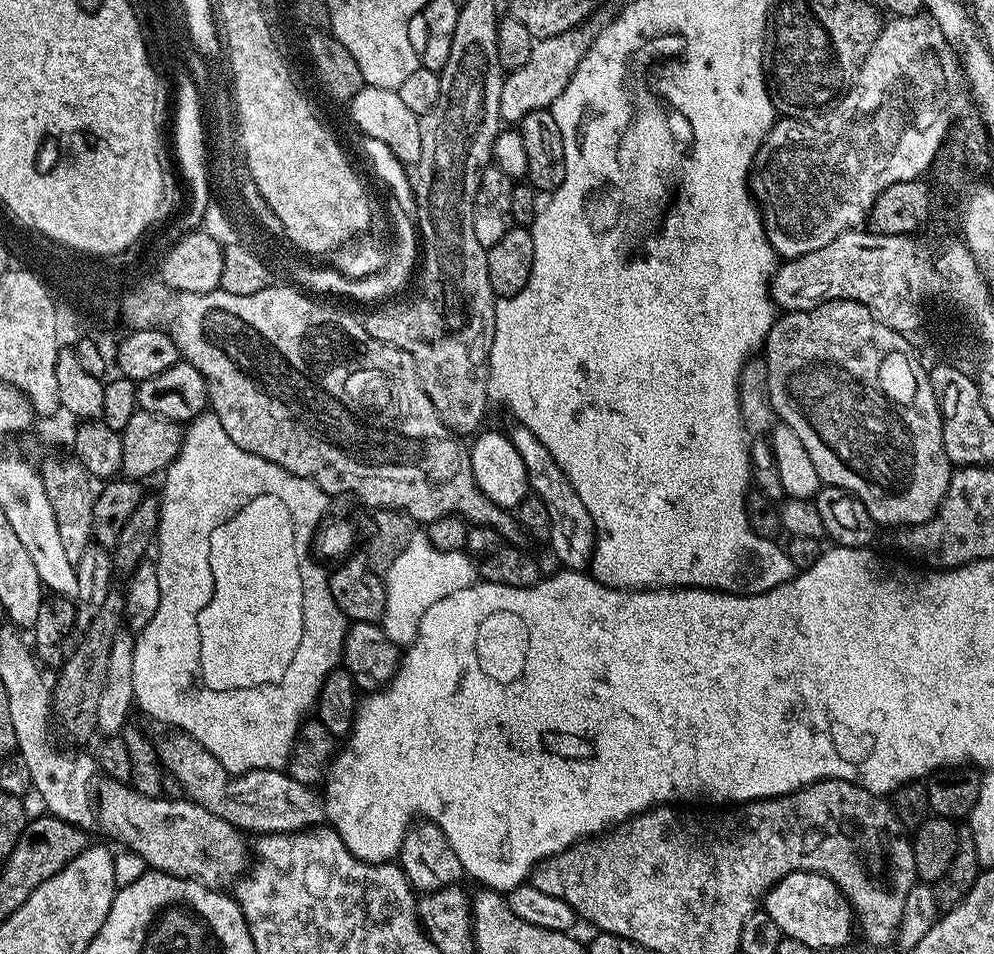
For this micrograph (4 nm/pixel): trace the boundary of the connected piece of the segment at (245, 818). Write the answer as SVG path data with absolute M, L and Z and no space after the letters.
M172 734L168 740L168 760L166 756L166 768L172 771L172 776L184 787L183 795L193 805L204 804L205 813L225 819L234 827L243 830L245 833L256 832L255 834L291 834L315 829L325 823L323 803L318 799L311 787L305 784L294 782L287 771L260 770L243 772L241 776L230 775L218 761L209 757L208 751L200 745L197 740L183 734Z

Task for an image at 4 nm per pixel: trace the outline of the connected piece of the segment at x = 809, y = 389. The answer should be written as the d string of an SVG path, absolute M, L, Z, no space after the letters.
M832 300L814 309L789 311L781 315L768 331L762 349L762 359L766 362L768 375L768 401L772 404L773 413L778 417L779 423L790 426L790 430L794 430L794 434L802 438L802 446L806 446L810 459L814 461L814 470L818 470L821 485L841 488L852 496L857 496L877 525L911 526L926 522L938 510L954 471L954 465L946 458L946 446L942 442L942 422L934 390L930 386L929 369L920 365L908 340L911 339L905 333L895 332L890 326L886 326L866 305L859 304L858 301Z

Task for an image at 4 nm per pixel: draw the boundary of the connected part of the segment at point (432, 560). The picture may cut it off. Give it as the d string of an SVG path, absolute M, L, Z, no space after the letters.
M413 531L410 542L406 542L406 550L402 550L398 558L394 558L383 577L386 590L386 610L382 621L384 633L395 644L412 644L418 634L422 614L426 614L426 610L430 610L434 602L442 602L442 598L450 598L450 594L466 590L477 583L477 580L478 568L471 555L463 551L447 552L436 549L423 531Z

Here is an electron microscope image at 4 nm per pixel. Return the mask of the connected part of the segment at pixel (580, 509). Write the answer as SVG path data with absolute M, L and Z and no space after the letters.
M515 425L513 429L510 437L527 470L529 489L549 508L553 525L557 529L560 527L560 532L556 530L551 533L552 552L560 566L573 572L584 572L591 565L596 546L596 527L590 518L590 510L582 506L582 498L578 498L566 474L562 474L558 462L554 462L550 450L538 442L533 432L524 425Z

